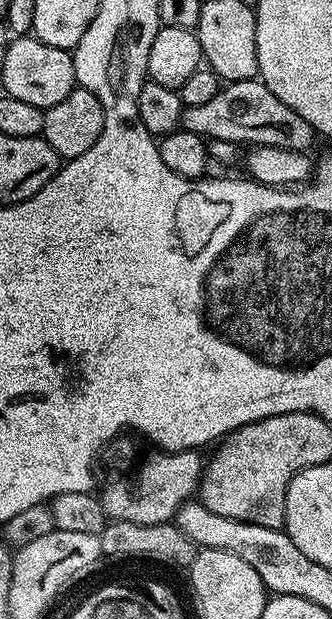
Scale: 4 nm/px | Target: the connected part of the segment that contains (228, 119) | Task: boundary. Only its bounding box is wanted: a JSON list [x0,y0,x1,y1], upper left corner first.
[180,78,315,153]

